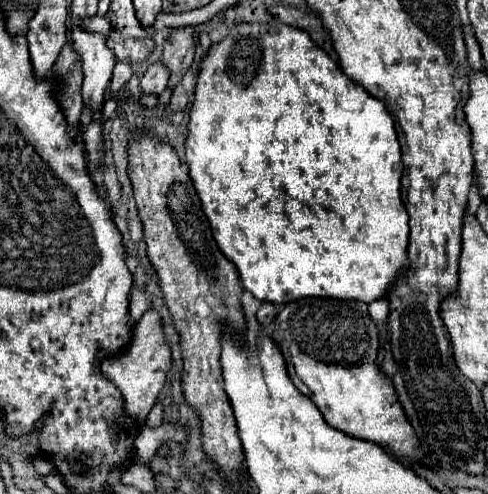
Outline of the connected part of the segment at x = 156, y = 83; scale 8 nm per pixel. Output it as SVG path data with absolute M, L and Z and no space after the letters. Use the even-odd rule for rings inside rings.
M154 63L142 75L140 89L146 95L160 95L166 89L166 83L168 83L168 71L166 71L166 67L162 67L162 63Z

